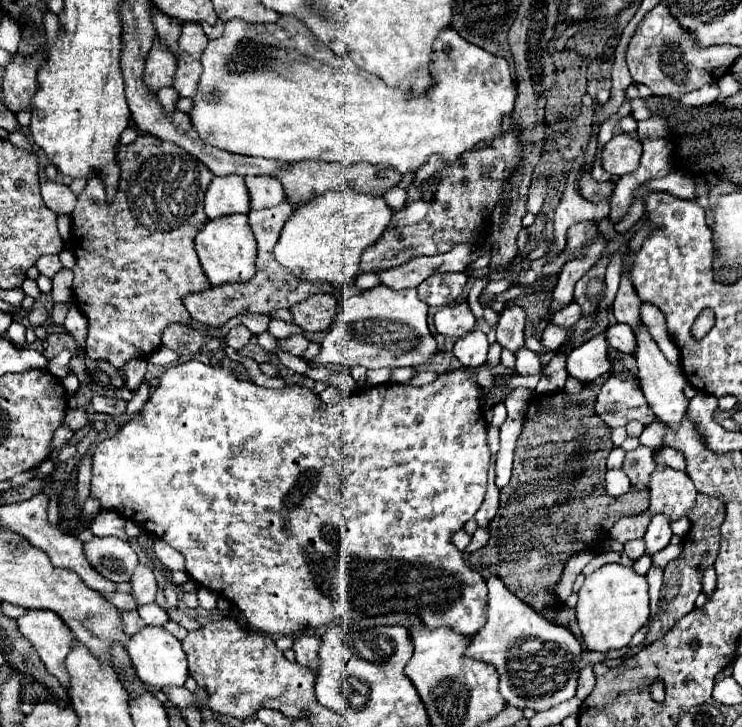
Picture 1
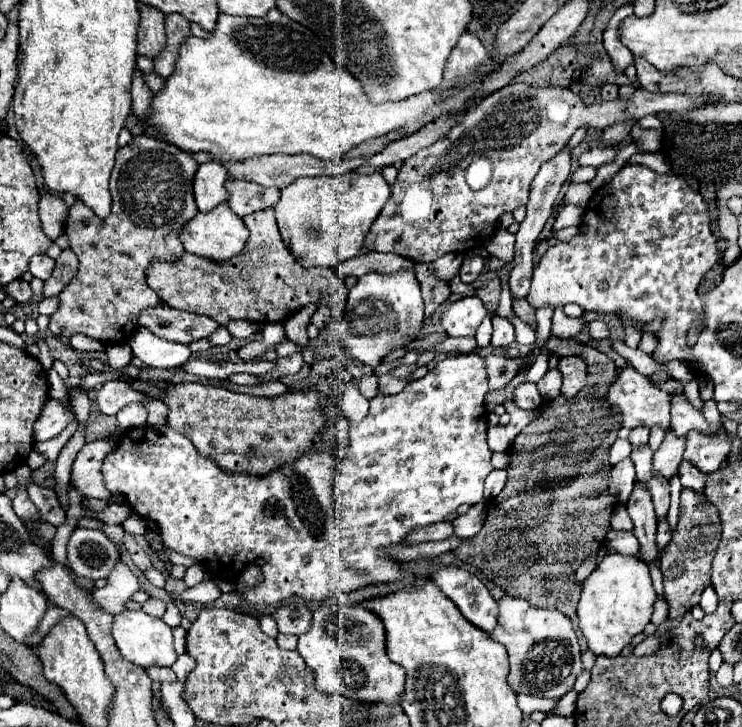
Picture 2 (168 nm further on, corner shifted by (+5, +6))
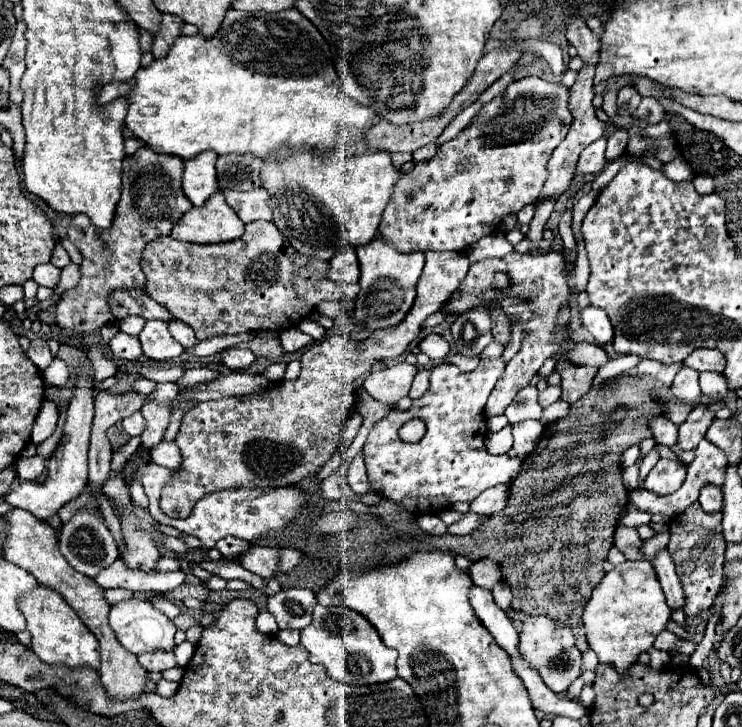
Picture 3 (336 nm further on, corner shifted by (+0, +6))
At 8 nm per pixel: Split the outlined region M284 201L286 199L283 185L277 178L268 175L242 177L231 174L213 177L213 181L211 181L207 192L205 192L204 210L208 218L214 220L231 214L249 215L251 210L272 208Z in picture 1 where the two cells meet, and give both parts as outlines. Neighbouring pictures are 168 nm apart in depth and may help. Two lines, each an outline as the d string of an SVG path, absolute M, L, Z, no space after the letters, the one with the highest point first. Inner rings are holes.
M234 174L214 176L205 192L204 210L211 220L231 214L249 215L251 196L244 177Z
M268 175L244 177L245 185L251 196L251 210L272 208L286 201L283 185Z

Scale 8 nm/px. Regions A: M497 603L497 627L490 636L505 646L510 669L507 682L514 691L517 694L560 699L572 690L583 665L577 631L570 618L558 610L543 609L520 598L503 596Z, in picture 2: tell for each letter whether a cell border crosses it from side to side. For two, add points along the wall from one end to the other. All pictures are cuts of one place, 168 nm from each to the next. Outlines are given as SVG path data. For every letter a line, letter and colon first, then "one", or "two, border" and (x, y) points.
A: one

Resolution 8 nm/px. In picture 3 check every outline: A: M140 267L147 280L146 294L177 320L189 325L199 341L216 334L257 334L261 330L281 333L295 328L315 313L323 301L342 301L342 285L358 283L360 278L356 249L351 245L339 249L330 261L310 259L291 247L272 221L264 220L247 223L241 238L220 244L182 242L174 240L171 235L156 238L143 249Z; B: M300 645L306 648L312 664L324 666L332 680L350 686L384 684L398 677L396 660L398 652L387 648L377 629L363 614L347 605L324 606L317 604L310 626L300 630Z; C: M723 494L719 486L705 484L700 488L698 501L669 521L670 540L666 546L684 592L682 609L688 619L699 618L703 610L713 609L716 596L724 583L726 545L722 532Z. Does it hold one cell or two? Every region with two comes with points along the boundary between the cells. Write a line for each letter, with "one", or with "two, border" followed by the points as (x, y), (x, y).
A: two, border (330, 261), (330, 267), (326, 275), (341, 285)
B: one
C: two, border (698, 500), (698, 504), (704, 511), (720, 511)

